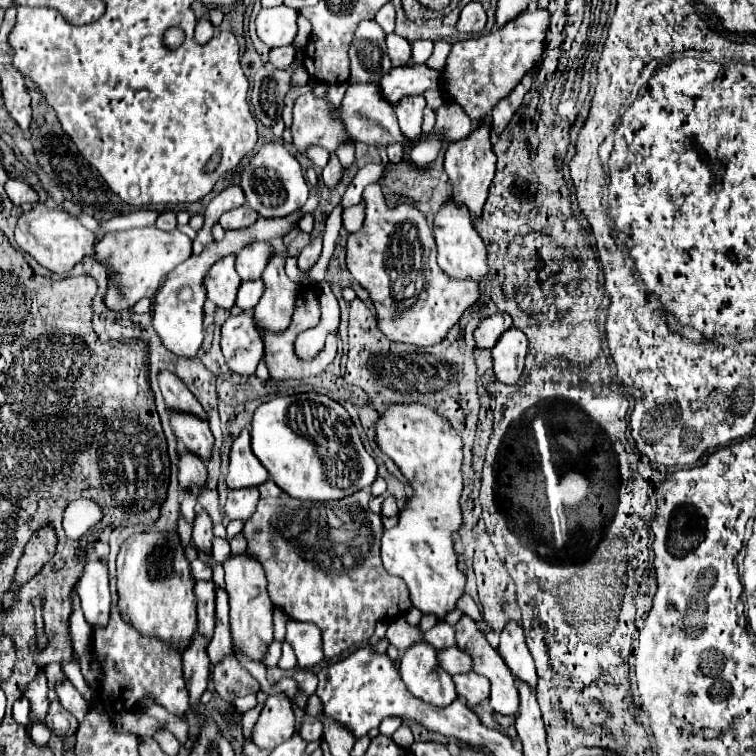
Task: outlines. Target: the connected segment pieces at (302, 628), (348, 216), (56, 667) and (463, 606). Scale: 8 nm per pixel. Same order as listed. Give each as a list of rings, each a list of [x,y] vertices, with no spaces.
[[[289,619],[285,641],[293,647],[297,655],[297,665],[301,669],[311,669],[323,659],[321,649],[321,631],[313,623],[299,623]]]
[[[361,201],[359,205],[353,205],[349,209],[343,209],[341,213],[341,219],[343,219],[343,229],[353,233],[358,231],[363,225],[363,217],[365,217],[365,203]]]
[[[51,663],[44,668],[45,674],[48,680],[48,699],[49,701],[57,700],[57,695],[55,695],[55,683],[66,679],[59,663]]]
[[[463,595],[463,597],[457,601],[457,609],[461,609],[463,613],[467,613],[469,617],[473,617],[474,621],[482,623],[485,632],[490,631],[489,625],[485,623],[485,619],[483,618],[481,611],[479,611],[479,607],[475,605],[475,601],[471,599],[471,595]]]

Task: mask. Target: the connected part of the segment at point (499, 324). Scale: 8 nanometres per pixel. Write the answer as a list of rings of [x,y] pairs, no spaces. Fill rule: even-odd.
[[[497,313],[493,317],[483,319],[483,323],[475,331],[475,341],[479,349],[493,349],[493,345],[499,341],[499,337],[511,329],[511,317],[507,313]]]

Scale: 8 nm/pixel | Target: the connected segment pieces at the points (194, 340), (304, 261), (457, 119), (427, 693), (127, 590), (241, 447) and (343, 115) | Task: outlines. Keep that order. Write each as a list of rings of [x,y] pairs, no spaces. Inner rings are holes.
[[[301,213],[291,215],[289,219],[259,219],[255,225],[247,229],[225,231],[225,237],[221,241],[211,241],[199,255],[191,255],[175,271],[165,275],[157,295],[153,297],[153,329],[157,331],[161,343],[177,357],[193,359],[203,343],[203,303],[205,303],[203,277],[209,271],[209,267],[225,255],[231,253],[237,255],[245,245],[251,245],[253,241],[271,241],[277,237],[285,237],[293,227],[297,227],[299,219]]]
[[[317,235],[317,237],[313,237],[309,241],[309,245],[299,255],[299,267],[301,267],[301,271],[309,271],[315,265],[315,261],[321,255],[321,249],[323,249],[323,237]]]
[[[443,103],[435,113],[437,113],[435,131],[445,133],[449,141],[461,141],[473,131],[473,123],[469,123],[469,117],[461,111],[461,107],[453,103]]]
[[[413,643],[401,657],[401,677],[407,689],[429,705],[449,705],[457,699],[451,675],[439,665],[437,651],[425,643]]]
[[[145,531],[133,533],[117,555],[117,593],[121,603],[121,615],[125,621],[133,623],[145,635],[157,635],[159,639],[173,641],[179,651],[185,651],[189,639],[197,631],[197,597],[193,593],[193,575],[189,561],[185,557],[185,549],[177,531]]]
[[[243,429],[231,447],[227,487],[253,487],[269,479],[265,467],[251,451],[249,429]]]
[[[373,83],[349,85],[341,105],[333,111],[333,115],[343,123],[351,141],[363,141],[367,145],[401,143],[403,145],[403,163],[413,165],[413,161],[409,157],[411,143],[409,143],[409,139],[405,139],[405,135],[401,135],[401,131],[397,127],[397,117],[393,115],[393,105],[389,105],[389,103],[385,103],[385,99],[381,99],[381,93],[377,91],[377,85],[373,85]]]

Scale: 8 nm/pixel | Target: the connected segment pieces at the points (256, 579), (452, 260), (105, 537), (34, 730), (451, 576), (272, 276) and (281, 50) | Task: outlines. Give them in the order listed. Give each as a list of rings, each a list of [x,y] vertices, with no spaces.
[[[243,551],[239,555],[231,553],[229,559],[223,563],[225,569],[225,583],[229,593],[229,617],[231,617],[231,633],[235,649],[245,651],[255,661],[261,661],[267,645],[273,641],[273,603],[267,595],[267,579],[261,563]]]
[[[447,201],[435,215],[433,233],[437,241],[437,263],[451,279],[473,279],[479,283],[489,273],[487,249],[479,233],[473,229],[469,211],[465,211],[465,207],[457,207],[453,201]]]
[[[105,529],[103,533],[101,533],[101,537],[93,543],[93,547],[95,547],[95,553],[97,553],[97,557],[99,559],[107,559],[107,555],[109,555],[109,529]]]
[[[33,719],[29,727],[31,727],[31,737],[33,737],[33,741],[37,741],[39,745],[47,745],[47,743],[49,743],[51,731],[47,729],[47,725],[43,725],[39,719]]]
[[[397,403],[379,417],[375,443],[395,461],[413,487],[413,495],[399,511],[399,523],[383,531],[383,565],[389,575],[397,575],[407,583],[413,607],[443,619],[447,611],[455,609],[455,601],[465,589],[465,575],[457,569],[457,555],[453,551],[453,537],[463,525],[459,505],[463,491],[463,439],[449,419],[435,409],[423,403]]]
[[[273,255],[261,279],[265,293],[255,307],[255,323],[261,329],[285,331],[291,323],[291,311],[299,291],[299,285],[285,275],[285,255]]]
[[[285,45],[285,47],[275,47],[269,53],[269,63],[277,69],[289,69],[291,63],[295,59],[295,47],[293,45]]]

